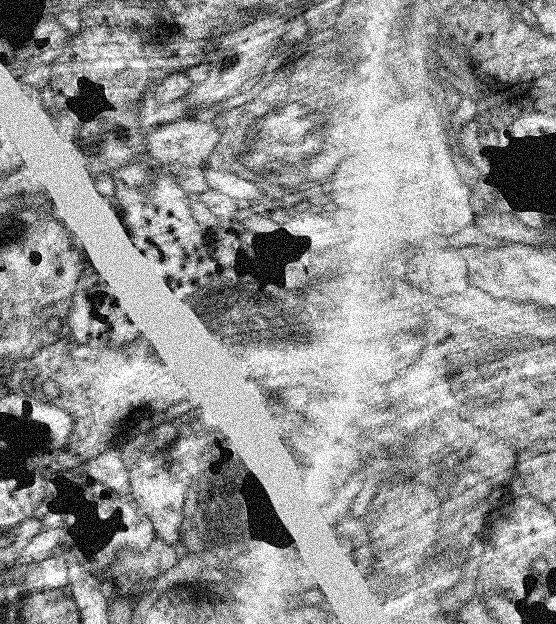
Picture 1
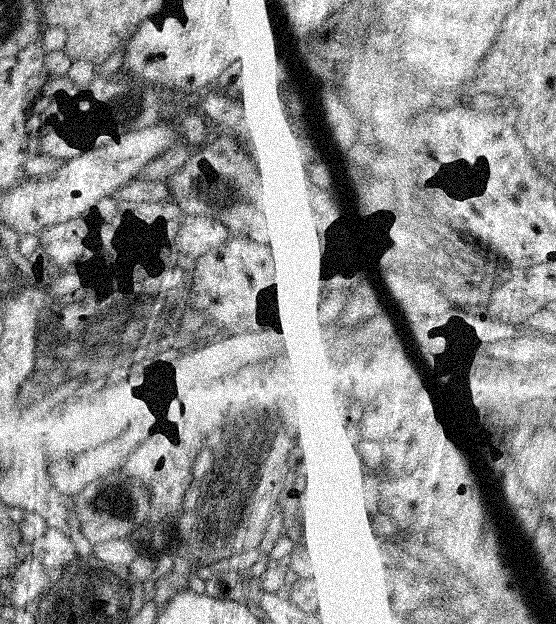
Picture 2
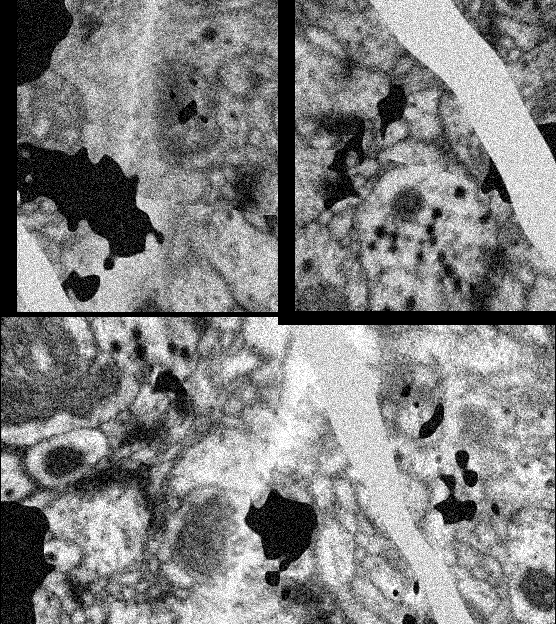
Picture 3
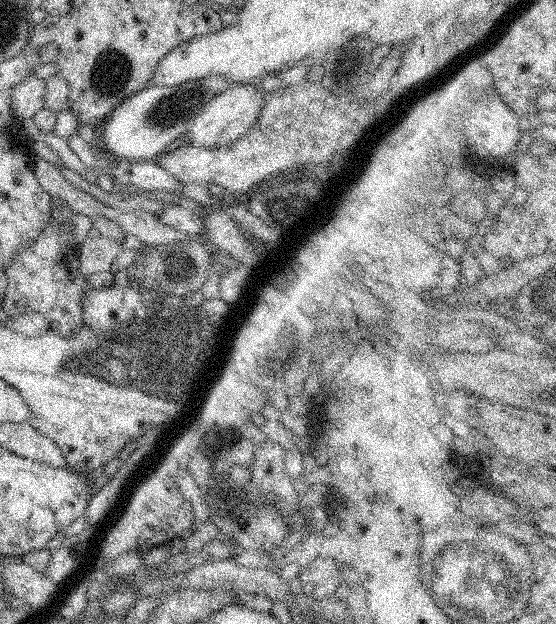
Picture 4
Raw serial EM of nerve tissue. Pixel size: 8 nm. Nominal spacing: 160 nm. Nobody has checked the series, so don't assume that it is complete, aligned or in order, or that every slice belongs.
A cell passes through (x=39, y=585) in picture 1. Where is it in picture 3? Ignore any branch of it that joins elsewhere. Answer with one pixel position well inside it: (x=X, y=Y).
(x=59, y=554)

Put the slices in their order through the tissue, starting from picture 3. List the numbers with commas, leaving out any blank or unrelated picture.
3, 1, 4, 2

